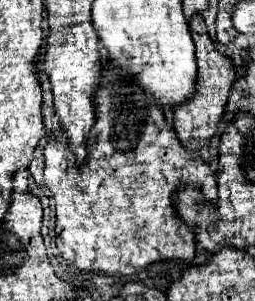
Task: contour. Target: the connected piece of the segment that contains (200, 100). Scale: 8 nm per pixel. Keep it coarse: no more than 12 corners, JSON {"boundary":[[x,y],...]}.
{"boundary":[[202,17],[190,21],[196,93],[172,109],[178,139],[200,151],[216,133],[234,65]]}

